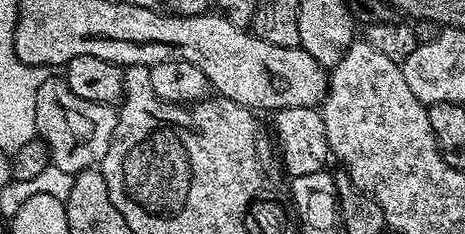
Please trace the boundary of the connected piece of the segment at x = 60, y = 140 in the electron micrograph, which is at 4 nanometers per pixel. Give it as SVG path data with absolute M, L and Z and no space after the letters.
M47 75L37 90L35 131L38 139L51 152L51 164L66 172L74 174L102 165L105 154L109 154L118 121L116 109L112 105L85 102L85 98L77 98L77 94L69 90L62 75Z

